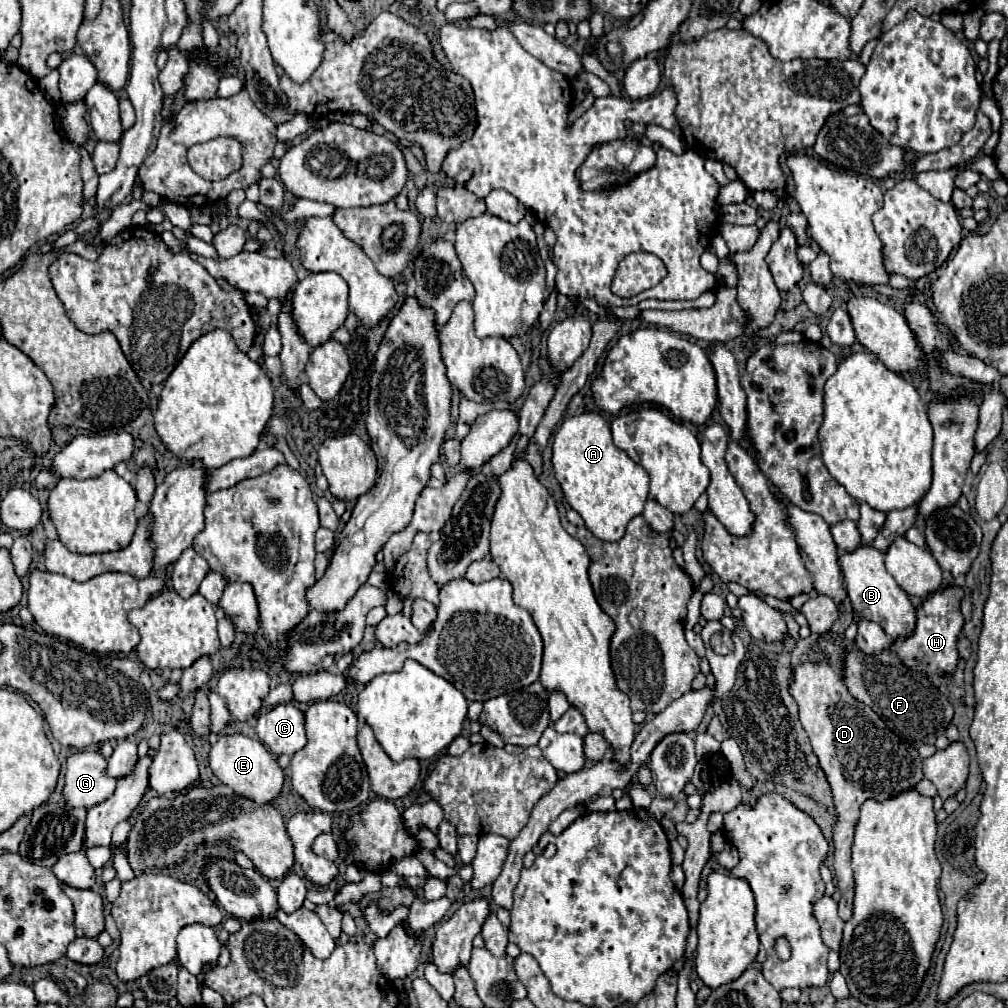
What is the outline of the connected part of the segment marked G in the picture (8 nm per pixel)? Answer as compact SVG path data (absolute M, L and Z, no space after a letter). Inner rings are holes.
M97 750L75 752L65 764L65 800L73 808L93 808L115 792L117 780L107 776L107 760Z

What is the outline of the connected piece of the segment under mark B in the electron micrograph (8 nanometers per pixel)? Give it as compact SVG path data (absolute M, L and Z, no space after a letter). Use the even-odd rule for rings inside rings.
M859 546L855 552L841 554L839 558L853 614L859 620L877 622L891 642L911 636L917 624L917 608L911 598L897 586L895 578L885 570L883 554L871 546Z

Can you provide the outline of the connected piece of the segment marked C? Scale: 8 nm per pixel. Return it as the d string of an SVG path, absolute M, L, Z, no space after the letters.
M279 704L257 720L255 732L273 754L293 756L307 744L305 714L293 704Z

